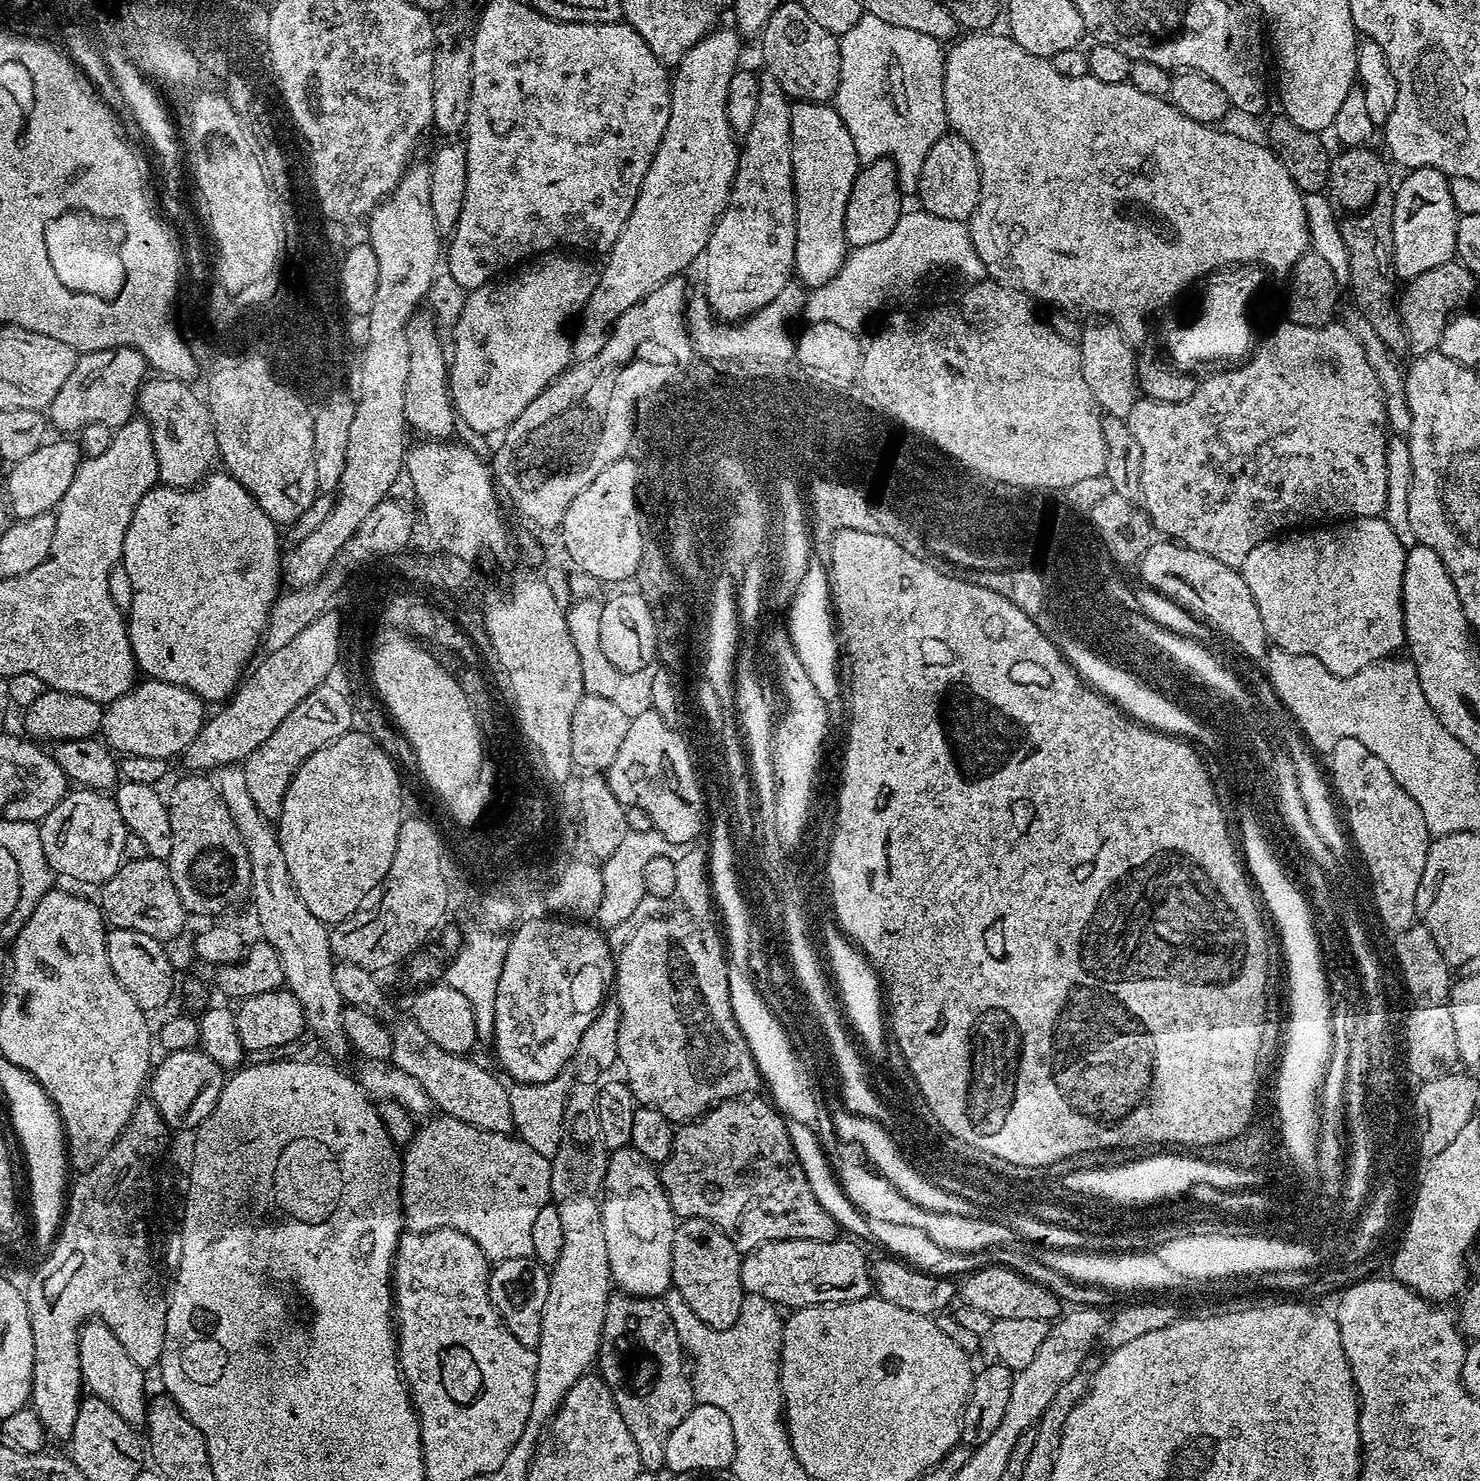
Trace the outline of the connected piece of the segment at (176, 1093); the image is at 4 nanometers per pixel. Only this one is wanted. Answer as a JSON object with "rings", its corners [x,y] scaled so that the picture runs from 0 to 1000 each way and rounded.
{"rings":[[[134,707],[114,710],[110,715],[109,718],[107,716],[102,722],[99,730],[99,739],[104,747],[109,752],[114,762],[132,763],[134,762],[137,756],[142,755],[145,747],[147,747],[153,729],[152,722],[149,721],[147,717],[145,717],[145,714],[136,710]]]}

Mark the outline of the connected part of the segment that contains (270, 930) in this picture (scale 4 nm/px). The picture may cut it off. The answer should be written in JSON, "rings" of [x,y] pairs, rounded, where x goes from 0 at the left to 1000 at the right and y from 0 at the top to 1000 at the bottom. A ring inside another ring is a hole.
{"rings":[[[151,516],[145,519],[145,529],[169,577],[169,610],[173,612],[173,621],[176,623],[175,631],[182,639],[185,639],[185,641],[188,641],[188,647],[191,647],[192,664],[194,669],[198,670],[201,674],[207,693],[214,696],[214,701],[226,712],[236,712],[236,706],[231,691],[234,679],[226,666],[226,646],[222,633],[222,625],[212,620],[212,617],[207,614],[207,609],[204,609],[196,593],[196,587],[193,585],[193,579],[191,577],[187,560],[184,554],[178,551],[174,544],[172,544],[172,539],[169,539],[169,533],[166,531],[164,518],[162,516]]]}

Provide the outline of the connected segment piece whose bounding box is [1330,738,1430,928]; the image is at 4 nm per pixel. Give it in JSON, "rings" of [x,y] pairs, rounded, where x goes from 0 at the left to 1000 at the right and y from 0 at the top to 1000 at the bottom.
{"rings":[[[907,498],[901,504],[899,512],[900,512],[899,529],[905,542],[905,540],[908,542],[908,548],[911,550],[909,559],[912,562],[913,569],[916,572],[922,573],[924,582],[927,584],[932,616],[934,616],[935,621],[943,627],[955,626],[957,621],[958,596],[961,596],[961,587],[964,587],[964,577],[966,569],[964,552],[961,552],[961,547],[958,547],[958,542],[955,542],[955,539],[953,539],[953,536],[950,536],[950,533],[947,533],[947,531],[942,528],[942,523],[936,520],[936,515],[934,515],[934,512],[923,506],[923,504],[918,501],[918,498]]]}

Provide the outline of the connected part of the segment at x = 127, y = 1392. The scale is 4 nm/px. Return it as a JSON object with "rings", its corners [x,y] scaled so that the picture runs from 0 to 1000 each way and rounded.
{"rings":[[[60,891],[59,894],[55,895],[53,901],[53,920],[55,925],[57,937],[61,942],[72,947],[72,949],[74,949],[74,952],[77,952],[77,955],[80,955],[80,957],[82,957],[86,962],[97,962],[101,945],[101,940],[97,938],[99,926],[93,922],[93,920],[91,920],[91,917],[88,917],[88,914],[85,914],[85,911],[82,909],[82,906],[80,906],[80,903],[77,903],[77,898],[74,898],[74,895],[72,895],[68,891]]]}

